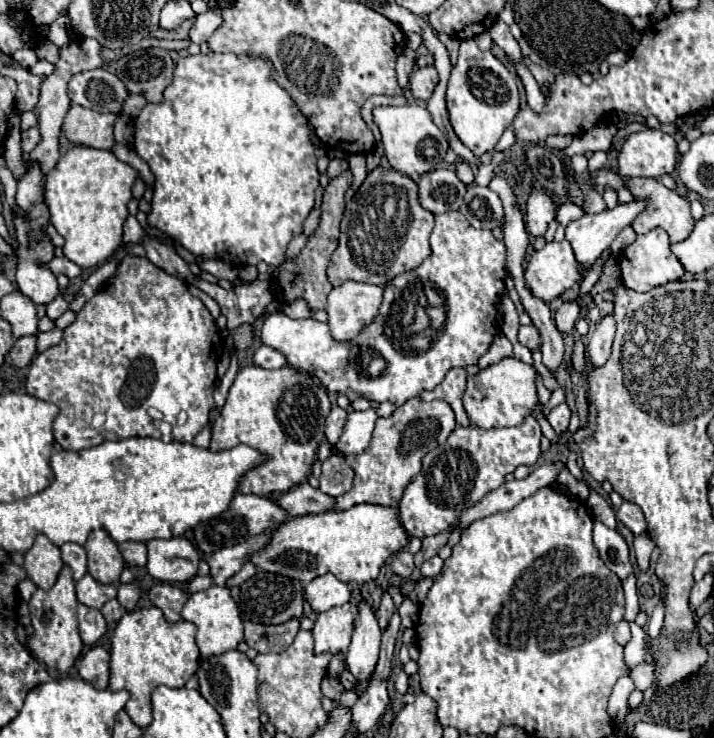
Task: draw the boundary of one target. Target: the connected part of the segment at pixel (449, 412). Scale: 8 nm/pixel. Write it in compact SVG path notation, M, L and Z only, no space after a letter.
M413 397L405 405L397 407L391 417L387 417L387 419L379 417L377 423L375 423L375 431L373 431L373 439L371 439L369 449L365 453L361 453L361 455L345 455L347 463L355 471L355 485L353 485L353 489L349 493L345 493L345 495L335 499L337 501L337 509L333 509L333 511L351 509L357 503L373 503L373 505L391 505L391 507L397 507L403 489L421 471L421 457L427 451L435 449L439 443L443 443L453 429L455 429L453 409L449 407L449 403L437 401L437 399L429 403L429 401L423 401L421 397Z

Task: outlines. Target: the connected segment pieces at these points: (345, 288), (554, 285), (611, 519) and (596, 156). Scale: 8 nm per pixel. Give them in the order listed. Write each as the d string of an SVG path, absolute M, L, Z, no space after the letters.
M345 281L327 297L327 325L337 341L353 339L377 315L383 289L369 283Z
M553 241L531 255L525 269L525 283L533 297L551 303L581 279L579 271L571 245L567 241Z
M591 491L591 497L587 499L587 507L589 507L589 511L591 511L595 521L601 521L609 529L617 529L619 531L619 525L617 525L617 519L615 519L615 511L605 503L605 499L601 495Z
M595 151L588 159L588 169L591 173L602 169L607 160L607 153L605 151Z

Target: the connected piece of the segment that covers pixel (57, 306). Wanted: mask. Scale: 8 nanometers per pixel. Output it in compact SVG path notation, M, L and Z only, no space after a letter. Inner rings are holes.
M59 295L59 297L55 297L49 305L47 305L47 317L49 319L57 319L61 313L65 313L69 309L69 305L67 305L67 299L63 297L63 295Z

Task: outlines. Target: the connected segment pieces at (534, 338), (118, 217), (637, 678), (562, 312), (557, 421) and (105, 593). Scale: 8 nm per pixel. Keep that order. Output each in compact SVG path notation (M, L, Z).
M527 325L527 327L519 327L519 343L529 347L529 349L535 349L541 345L539 341L539 333L535 329L535 325Z
M71 147L59 163L45 175L45 203L49 205L51 223L57 233L65 239L63 253L69 261L79 265L81 269L95 269L97 265L105 263L113 257L121 243L121 229L123 221L129 215L127 203L131 199L131 187L137 179L137 171L125 163L121 163L111 151L101 151L93 147Z
M645 659L641 665L637 665L631 671L631 679L635 681L637 689L649 689L651 687L651 679L653 679L653 661Z
M567 301L563 303L557 311L555 311L555 327L559 333L567 335L573 331L575 321L579 317L579 305L575 301Z
M567 403L557 405L557 407L547 415L547 419L549 419L551 427L553 427L559 435L563 435L563 433L567 431L569 419L571 419L571 409L569 409L569 405L567 405Z
M85 575L81 581L77 581L75 589L77 589L79 603L93 607L93 609L101 609L101 605L105 605L105 601L109 601L117 595L115 585L101 585L91 575Z

